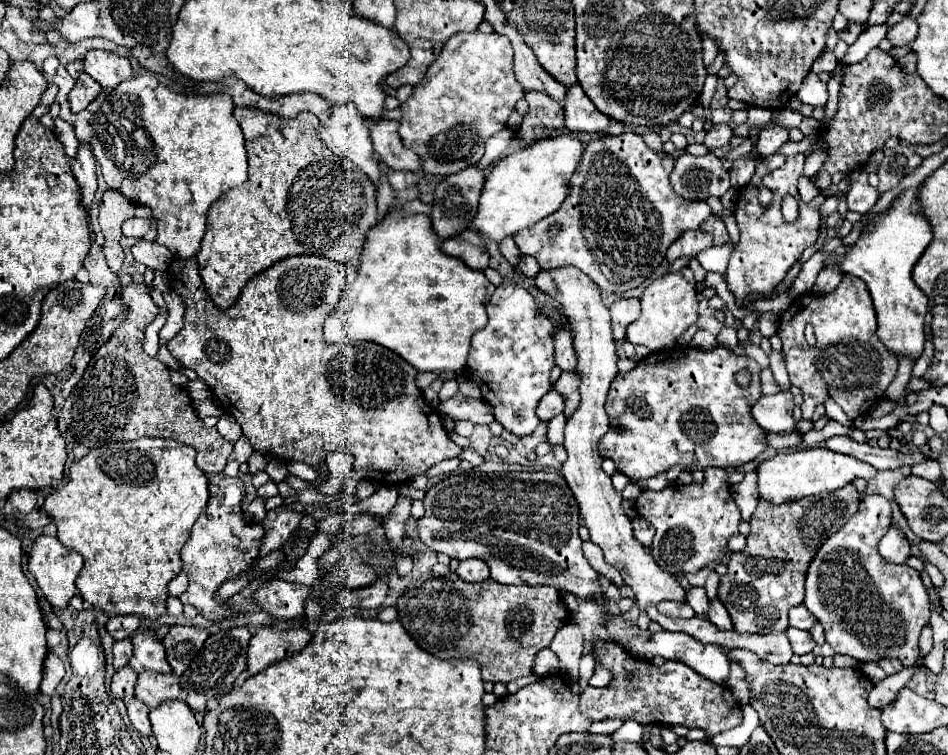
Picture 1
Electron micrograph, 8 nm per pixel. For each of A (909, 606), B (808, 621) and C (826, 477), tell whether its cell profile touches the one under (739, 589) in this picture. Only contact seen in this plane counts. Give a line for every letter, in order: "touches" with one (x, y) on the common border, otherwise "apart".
A: touches (823, 542)
B: touches (788, 611)
C: touches (802, 498)

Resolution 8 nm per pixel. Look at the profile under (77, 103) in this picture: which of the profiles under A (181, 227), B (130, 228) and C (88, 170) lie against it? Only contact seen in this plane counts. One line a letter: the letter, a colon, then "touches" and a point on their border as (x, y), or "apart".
A: touches (90, 102)
B: apart
C: apart

